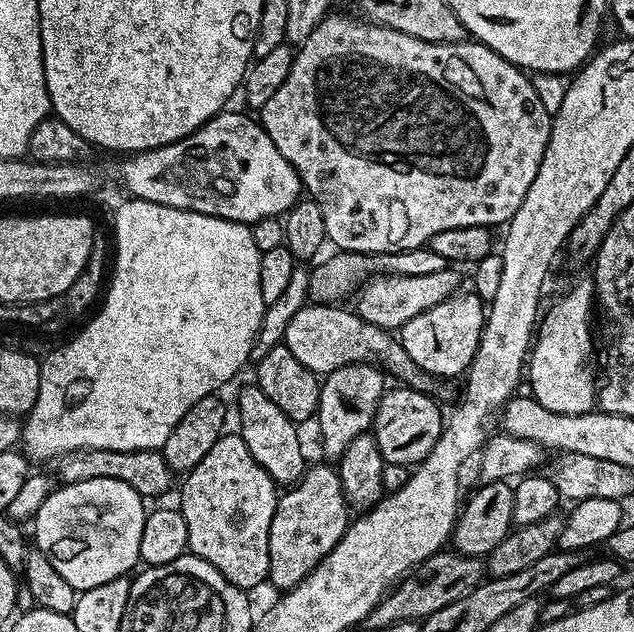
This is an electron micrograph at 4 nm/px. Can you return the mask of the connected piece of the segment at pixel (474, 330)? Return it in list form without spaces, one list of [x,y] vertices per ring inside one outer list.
[[[458,291],[443,303],[431,307],[431,311],[423,311],[423,315],[415,315],[415,319],[408,321],[399,330],[401,346],[405,348],[407,355],[411,355],[414,363],[434,379],[460,378],[468,370],[479,347],[486,312],[486,306],[476,293]]]

